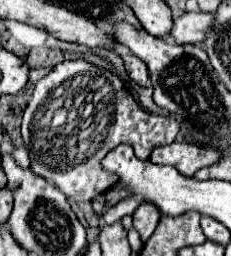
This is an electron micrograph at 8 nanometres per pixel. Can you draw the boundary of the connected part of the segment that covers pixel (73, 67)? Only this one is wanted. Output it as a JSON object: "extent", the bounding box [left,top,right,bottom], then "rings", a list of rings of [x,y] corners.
{"extent":[21,58,179,202],"rings":[[[79,58],[57,64],[35,84],[33,96],[23,112],[21,132],[31,170],[57,184],[61,192],[77,202],[91,202],[117,182],[117,176],[101,168],[107,152],[119,144],[131,144],[137,158],[147,160],[151,148],[175,140],[179,122],[173,116],[145,112],[113,72]]]}

